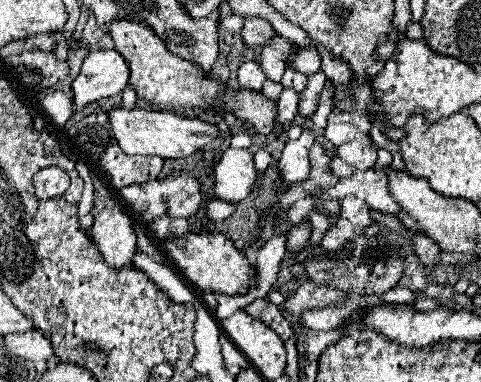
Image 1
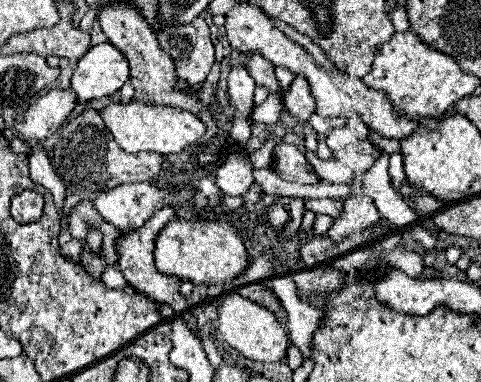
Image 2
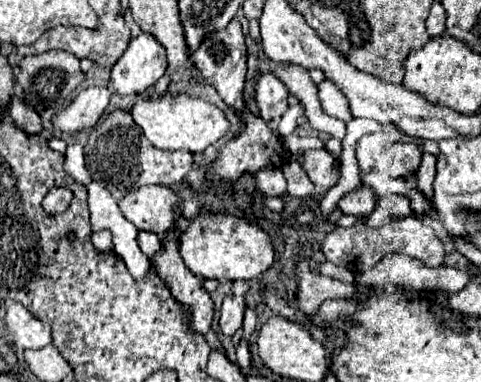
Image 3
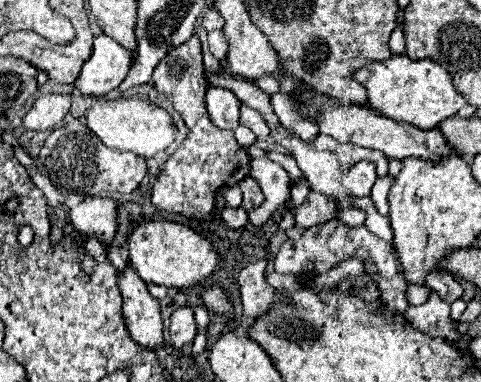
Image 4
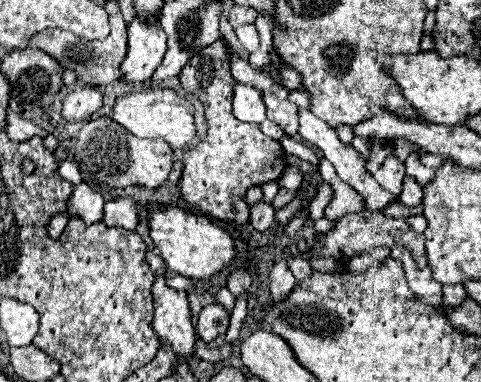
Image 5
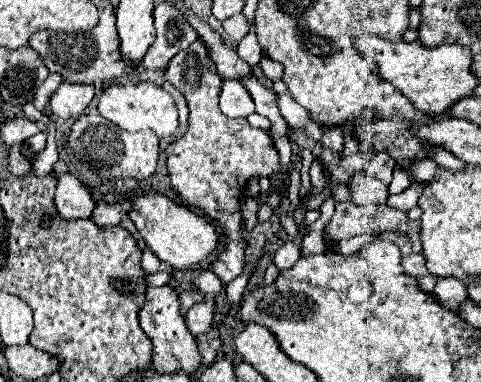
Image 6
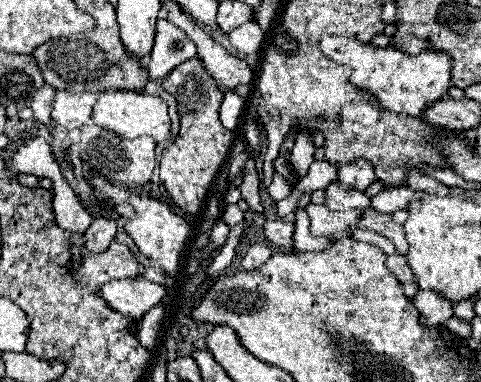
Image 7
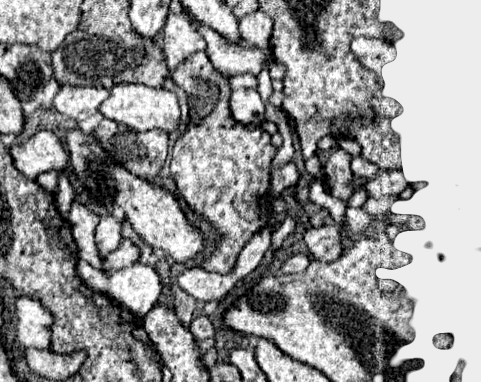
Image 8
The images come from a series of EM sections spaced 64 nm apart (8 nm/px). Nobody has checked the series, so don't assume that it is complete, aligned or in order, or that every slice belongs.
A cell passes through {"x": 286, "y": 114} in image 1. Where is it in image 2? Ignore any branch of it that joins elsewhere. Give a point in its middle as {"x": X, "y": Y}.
{"x": 269, "y": 112}

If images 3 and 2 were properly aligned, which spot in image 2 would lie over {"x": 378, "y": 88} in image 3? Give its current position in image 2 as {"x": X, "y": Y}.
{"x": 343, "y": 85}

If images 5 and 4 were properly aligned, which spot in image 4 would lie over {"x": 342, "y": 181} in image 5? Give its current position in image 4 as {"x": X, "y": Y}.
{"x": 310, "y": 187}

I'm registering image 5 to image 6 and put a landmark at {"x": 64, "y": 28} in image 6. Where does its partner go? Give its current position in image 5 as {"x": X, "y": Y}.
{"x": 76, "y": 33}

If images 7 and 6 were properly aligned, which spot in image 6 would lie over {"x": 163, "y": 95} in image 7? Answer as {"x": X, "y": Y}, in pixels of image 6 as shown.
{"x": 163, "y": 87}

